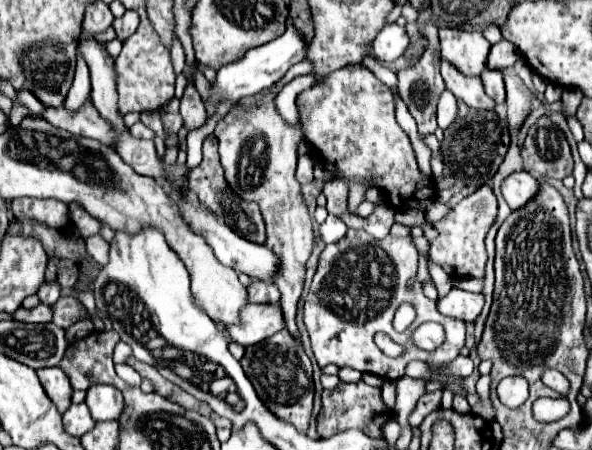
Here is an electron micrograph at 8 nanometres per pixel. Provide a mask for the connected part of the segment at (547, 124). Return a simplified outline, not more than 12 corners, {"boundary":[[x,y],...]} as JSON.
{"boundary":[[539,118],[521,144],[523,168],[563,180],[573,158],[563,130]]}

